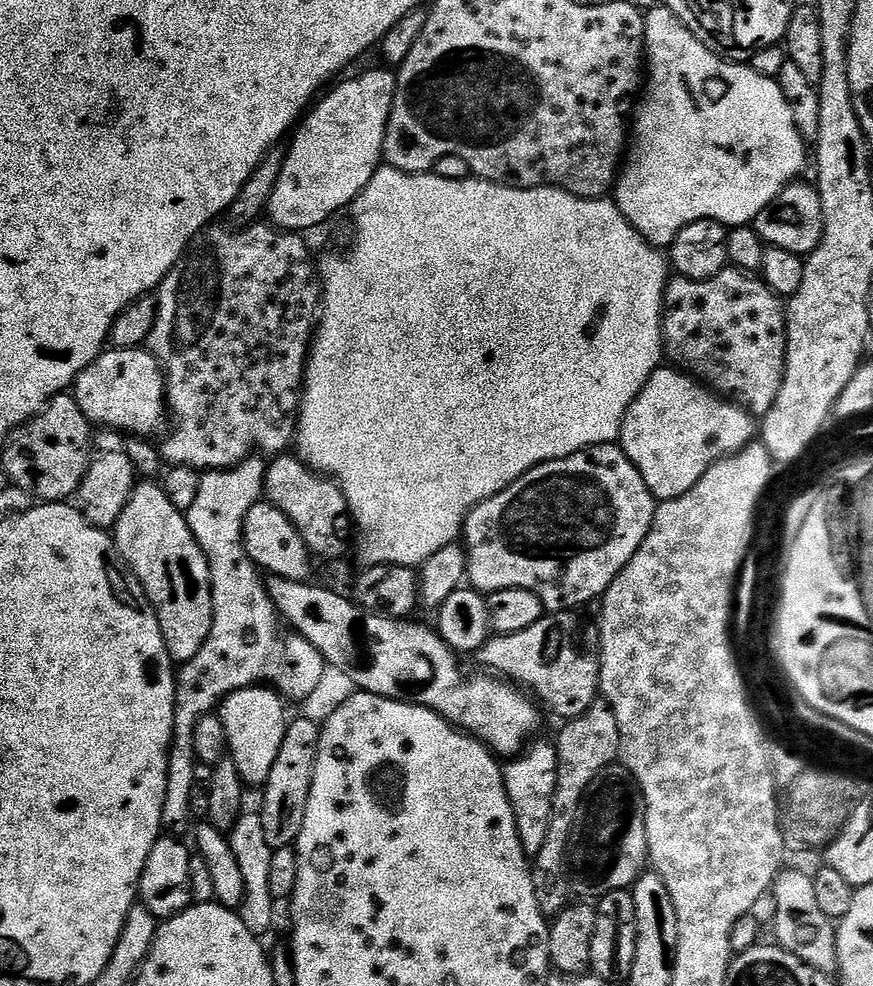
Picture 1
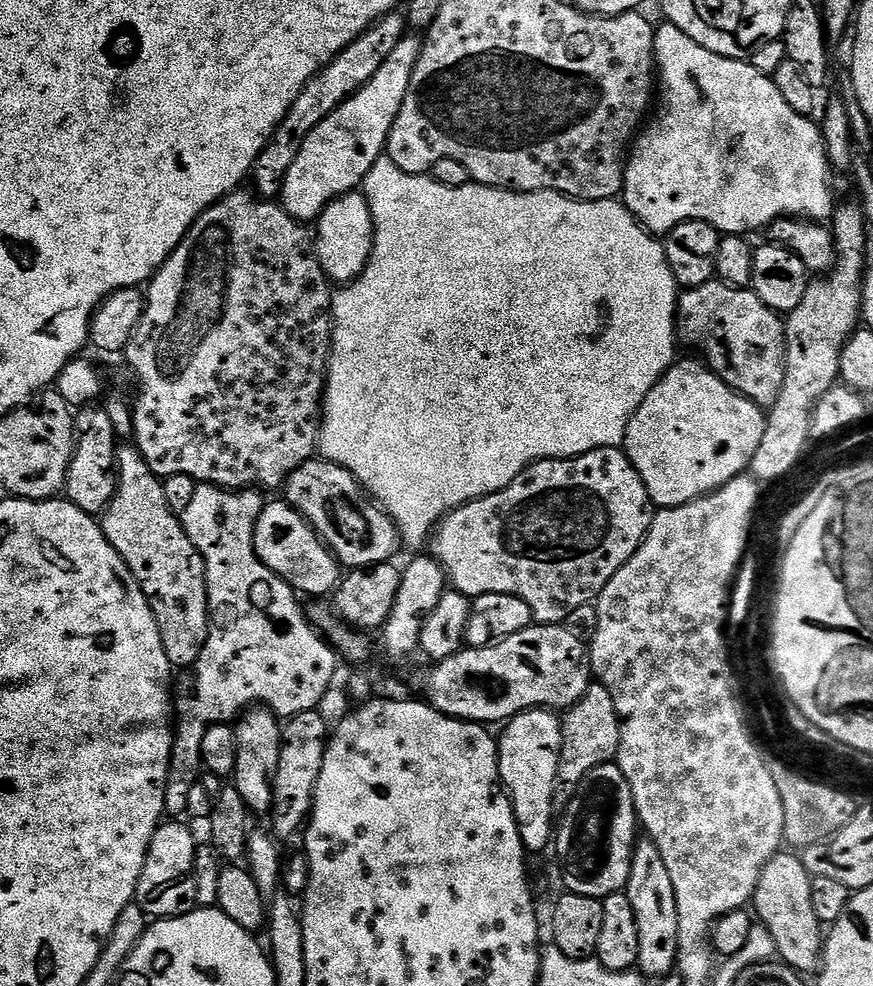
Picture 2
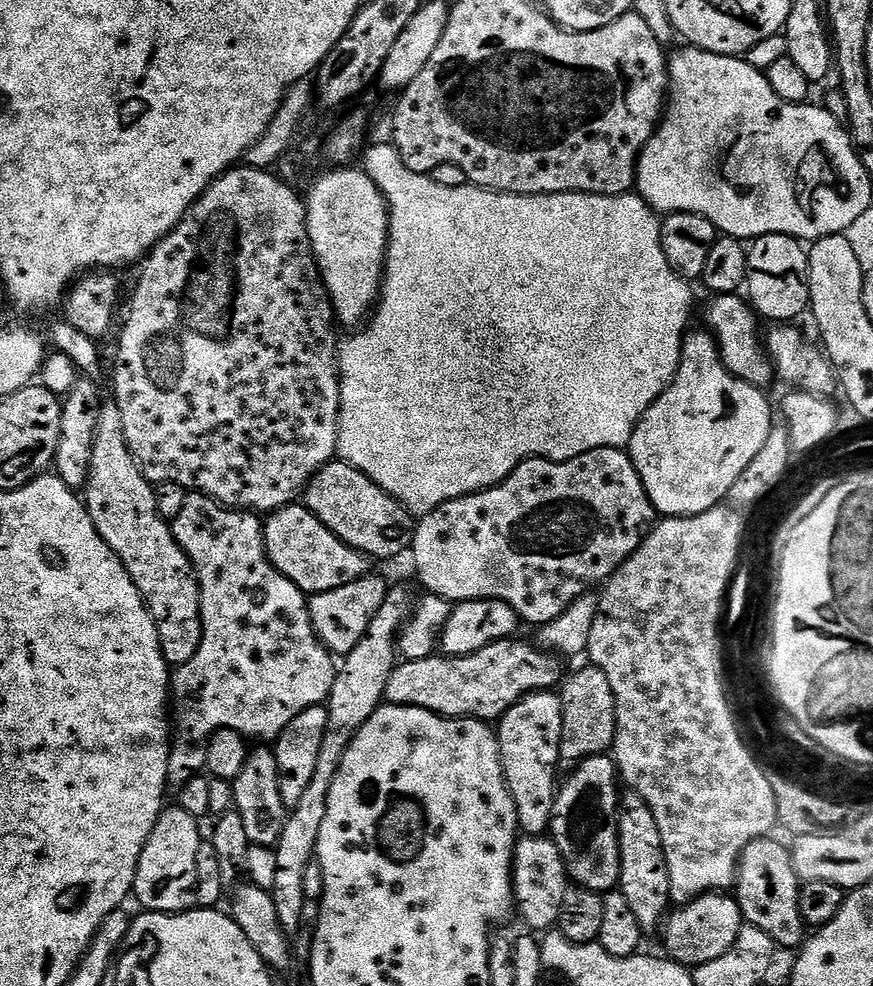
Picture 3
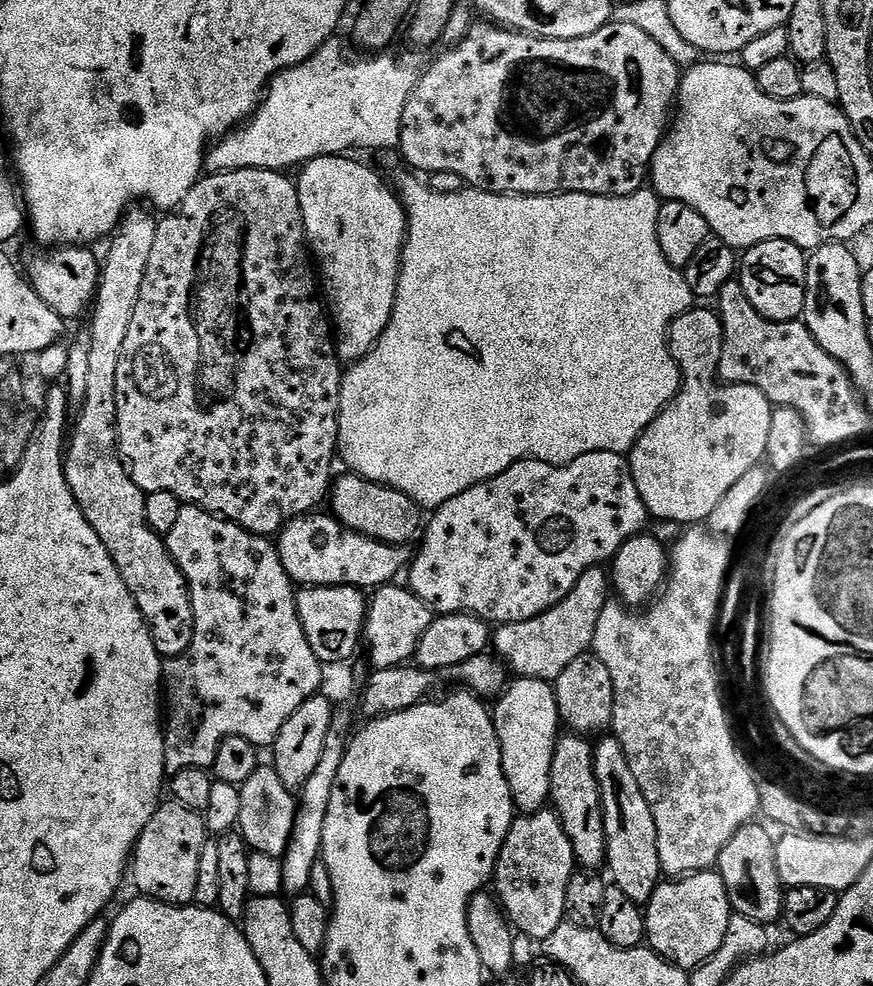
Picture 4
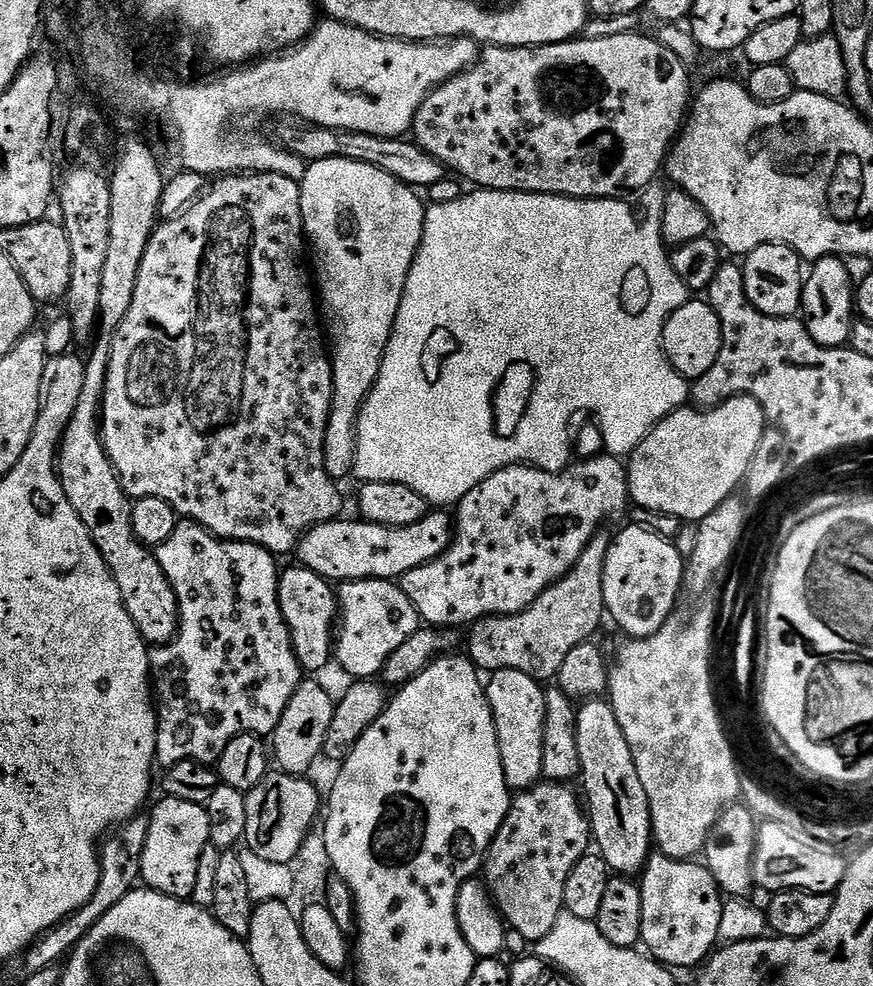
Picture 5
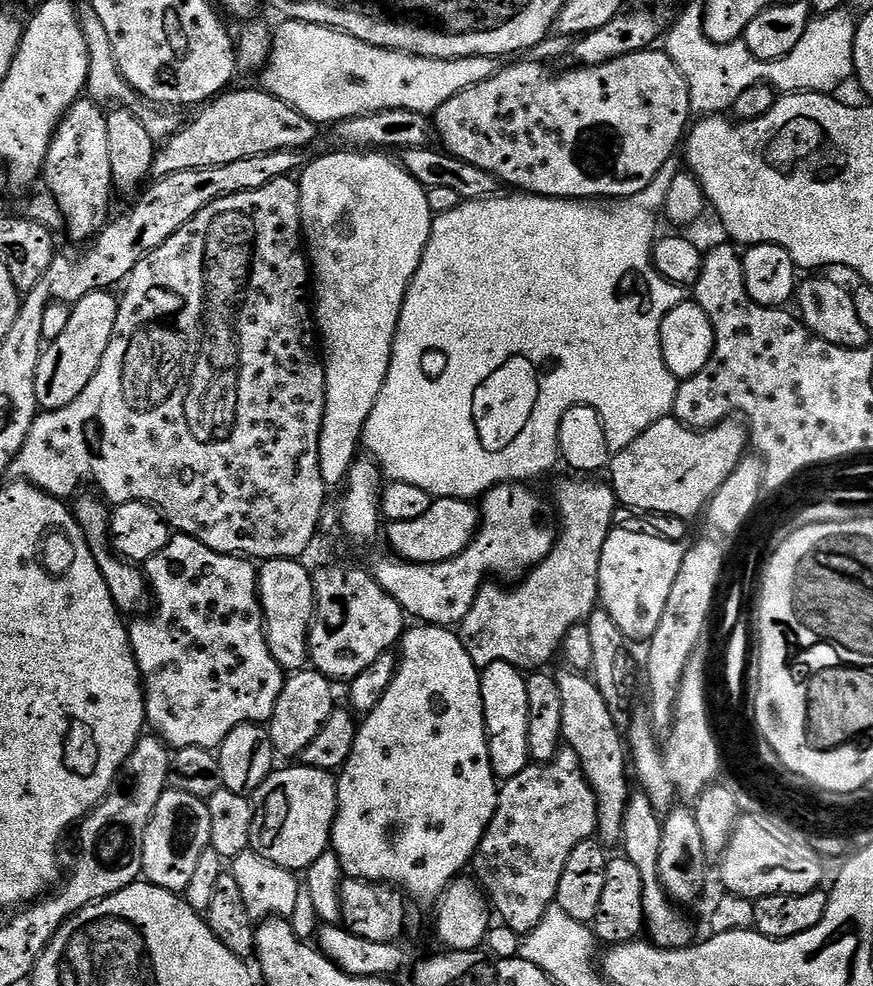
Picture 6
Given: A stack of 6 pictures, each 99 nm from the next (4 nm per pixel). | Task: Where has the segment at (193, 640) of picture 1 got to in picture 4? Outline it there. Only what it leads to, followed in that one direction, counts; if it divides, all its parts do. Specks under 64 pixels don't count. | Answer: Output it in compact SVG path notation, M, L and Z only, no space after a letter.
M133 206L124 213L120 224L116 227L116 231L112 233L107 241L108 253L103 253L102 263L100 266L100 285L96 291L95 301L90 309L90 317L92 321L88 324L88 337L86 343L88 345L88 353L90 354L88 378L86 381L86 398L78 406L77 414L74 416L74 423L70 428L70 435L66 440L66 451L64 453L64 477L70 486L72 496L78 502L78 506L82 510L82 514L86 518L86 522L90 522L90 526L94 530L94 534L98 534L98 538L102 538L102 546L106 546L106 550L110 554L110 558L114 558L114 566L118 566L118 574L122 574L122 582L126 582L126 586L130 590L130 594L134 594L134 602L138 606L138 610L142 610L142 618L146 622L146 626L150 630L150 638L154 638L154 646L158 650L158 654L162 658L171 658L181 656L182 653L190 646L190 642L194 638L194 610L190 602L190 594L188 593L188 583L182 574L182 570L178 570L178 566L174 562L174 558L170 554L165 537L159 536L154 530L150 530L150 526L146 522L146 502L144 501L145 493L132 481L132 475L123 460L120 459L118 445L116 442L116 419L118 418L118 358L122 358L122 346L126 346L126 334L130 331L130 318L134 318L134 306L138 306L138 294L142 294L142 278L146 278L146 266L150 262L150 254L154 251L154 234L156 233L157 217L152 217L153 213L144 206Z

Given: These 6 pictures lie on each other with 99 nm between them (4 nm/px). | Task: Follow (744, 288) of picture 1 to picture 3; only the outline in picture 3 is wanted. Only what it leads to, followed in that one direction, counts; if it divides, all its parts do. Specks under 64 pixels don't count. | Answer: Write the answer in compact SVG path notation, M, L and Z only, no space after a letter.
M743 295L711 297L708 304L707 331L716 338L716 347L720 349L720 360L727 366L729 372L739 380L750 382L758 389L767 389L768 383L773 383L774 369L768 359L765 345L762 343L762 328L756 325L757 313L751 303Z

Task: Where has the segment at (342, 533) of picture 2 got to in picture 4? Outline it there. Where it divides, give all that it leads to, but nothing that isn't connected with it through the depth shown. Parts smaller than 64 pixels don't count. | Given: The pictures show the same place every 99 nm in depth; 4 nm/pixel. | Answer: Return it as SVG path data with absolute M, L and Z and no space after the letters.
M355 474L347 475L335 477L330 493L330 512L338 523L383 544L408 546L412 539L415 541L421 535L422 509L409 496L384 484L375 484L373 480Z

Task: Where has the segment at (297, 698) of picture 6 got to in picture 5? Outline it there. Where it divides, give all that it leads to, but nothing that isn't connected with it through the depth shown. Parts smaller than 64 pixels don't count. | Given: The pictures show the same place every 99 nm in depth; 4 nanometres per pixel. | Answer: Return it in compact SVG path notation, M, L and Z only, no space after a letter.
M301 679L298 690L294 690L286 710L282 710L282 718L270 737L270 752L274 757L275 767L288 776L309 775L308 771L315 766L316 759L321 759L326 730L330 730L330 718L334 718L334 696L316 680L319 679Z

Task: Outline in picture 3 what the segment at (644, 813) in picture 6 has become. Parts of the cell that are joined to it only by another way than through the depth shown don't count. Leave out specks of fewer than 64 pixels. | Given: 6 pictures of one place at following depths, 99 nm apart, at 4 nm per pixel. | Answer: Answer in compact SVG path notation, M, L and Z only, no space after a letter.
M723 891L705 892L703 896L695 896L677 908L680 908L677 912L676 909L669 911L662 925L664 948L668 951L665 953L667 959L692 970L726 954L734 946L739 931L746 925L743 907L736 901L735 895Z

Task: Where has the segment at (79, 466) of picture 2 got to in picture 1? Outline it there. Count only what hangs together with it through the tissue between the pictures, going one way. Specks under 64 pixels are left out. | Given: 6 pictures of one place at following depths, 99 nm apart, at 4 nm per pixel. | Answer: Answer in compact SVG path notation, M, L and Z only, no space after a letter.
M104 430L95 437L92 464L78 493L78 507L94 528L115 529L138 483L138 471L125 448L125 437L115 430Z

